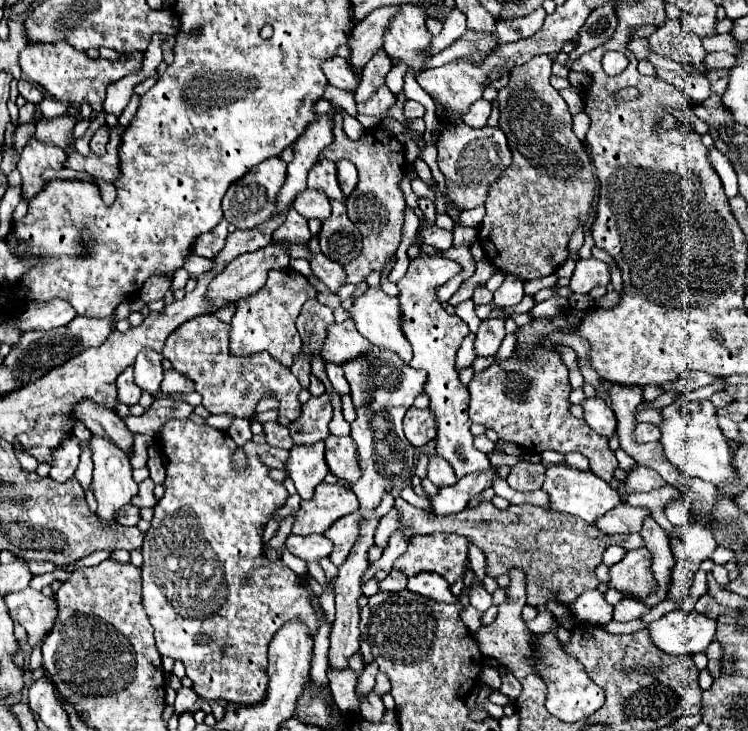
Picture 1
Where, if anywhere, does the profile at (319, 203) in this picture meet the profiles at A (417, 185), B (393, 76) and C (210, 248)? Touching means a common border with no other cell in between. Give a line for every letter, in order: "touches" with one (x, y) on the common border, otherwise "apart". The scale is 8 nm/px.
A: apart
B: apart
C: apart

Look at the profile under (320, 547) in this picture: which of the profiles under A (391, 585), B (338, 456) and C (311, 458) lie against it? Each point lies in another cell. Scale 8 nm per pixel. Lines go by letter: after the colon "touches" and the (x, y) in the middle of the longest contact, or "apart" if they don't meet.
A: apart
B: apart
C: apart

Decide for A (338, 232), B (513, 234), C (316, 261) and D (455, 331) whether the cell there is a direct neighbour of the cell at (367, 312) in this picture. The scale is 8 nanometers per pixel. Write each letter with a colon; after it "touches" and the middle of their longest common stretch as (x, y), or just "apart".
A: apart
B: apart
C: apart
D: touches (402, 330)

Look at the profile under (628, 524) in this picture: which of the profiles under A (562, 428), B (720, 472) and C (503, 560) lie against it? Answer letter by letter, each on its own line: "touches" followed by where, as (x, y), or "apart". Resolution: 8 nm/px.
A: apart
B: apart
C: touches (613, 534)

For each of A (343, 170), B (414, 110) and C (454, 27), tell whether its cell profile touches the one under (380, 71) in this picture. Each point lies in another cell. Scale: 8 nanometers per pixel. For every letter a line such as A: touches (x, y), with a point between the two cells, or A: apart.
A: apart
B: apart
C: apart

